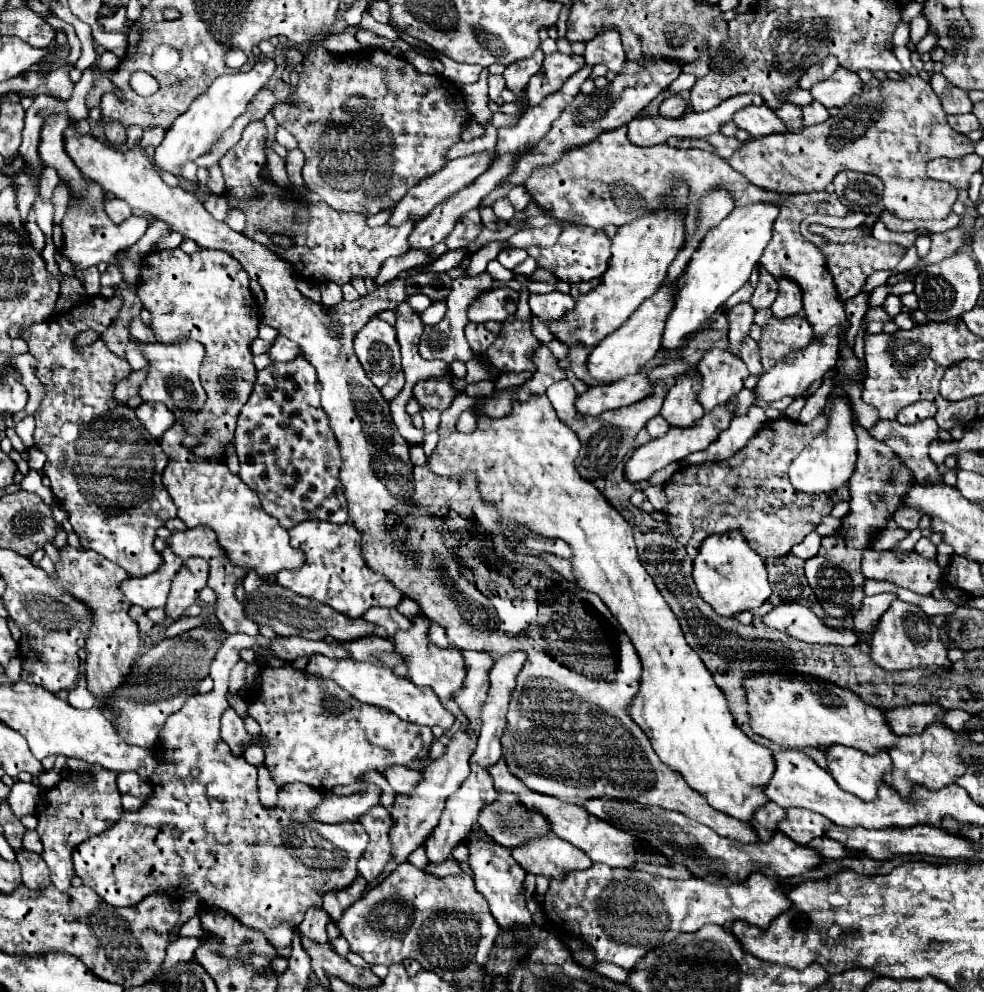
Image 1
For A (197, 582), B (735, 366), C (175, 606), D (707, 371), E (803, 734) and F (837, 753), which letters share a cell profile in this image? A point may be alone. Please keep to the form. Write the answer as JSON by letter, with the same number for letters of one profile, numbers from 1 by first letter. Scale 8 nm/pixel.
{"A":1,"B":2,"C":1,"D":2,"E":3,"F":4}

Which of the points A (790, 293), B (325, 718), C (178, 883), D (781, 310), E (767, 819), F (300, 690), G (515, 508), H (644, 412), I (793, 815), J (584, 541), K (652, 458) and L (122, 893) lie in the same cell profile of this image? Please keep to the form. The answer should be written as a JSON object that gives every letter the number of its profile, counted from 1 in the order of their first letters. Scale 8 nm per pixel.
{"A":1,"B":2,"C":3,"D":1,"E":4,"F":2,"G":5,"H":6,"I":7,"J":5,"K":8,"L":3}

